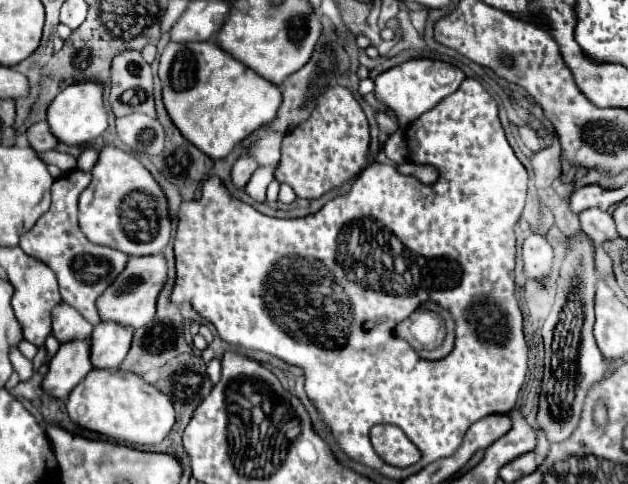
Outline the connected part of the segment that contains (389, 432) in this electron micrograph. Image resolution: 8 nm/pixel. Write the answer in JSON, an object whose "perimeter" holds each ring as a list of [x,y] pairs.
{"perimeter":[[[391,424],[375,426],[371,430],[371,442],[375,452],[387,464],[393,464],[399,468],[413,465],[421,458],[420,451],[411,440],[407,440],[407,436],[399,426],[391,426]]]}

